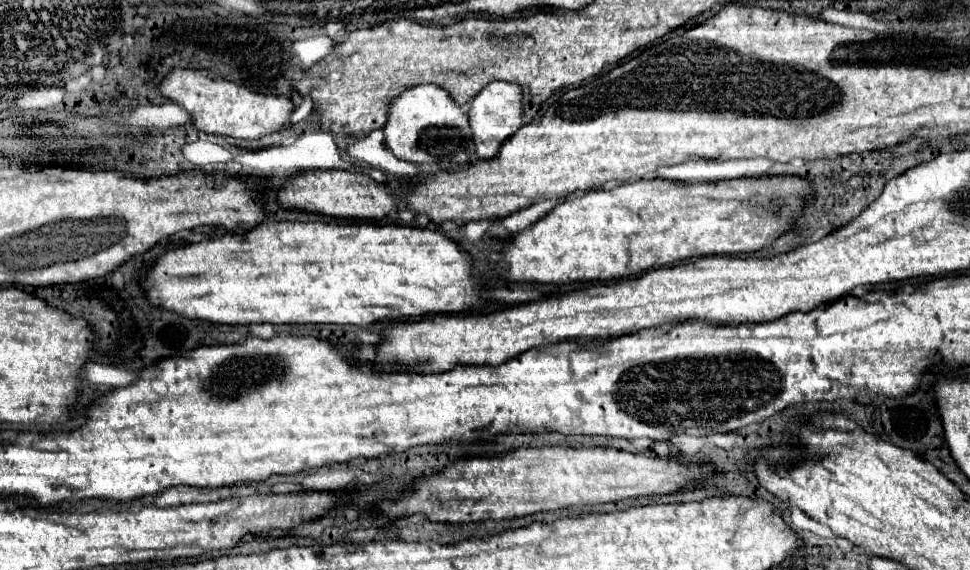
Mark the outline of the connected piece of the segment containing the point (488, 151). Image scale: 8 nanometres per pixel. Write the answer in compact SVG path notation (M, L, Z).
M493 81L487 87L483 87L471 101L469 101L469 125L473 133L473 143L475 143L475 153L481 159L497 155L501 143L509 139L521 125L523 125L523 107L521 107L521 87L515 83L505 83L505 81Z

